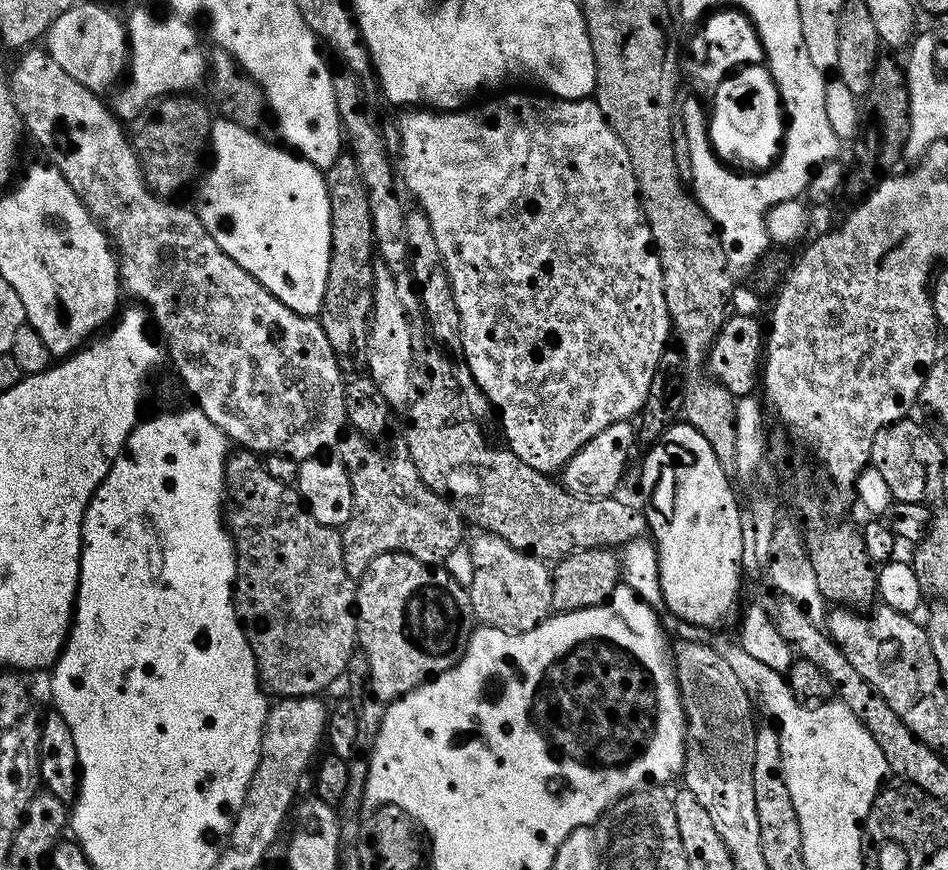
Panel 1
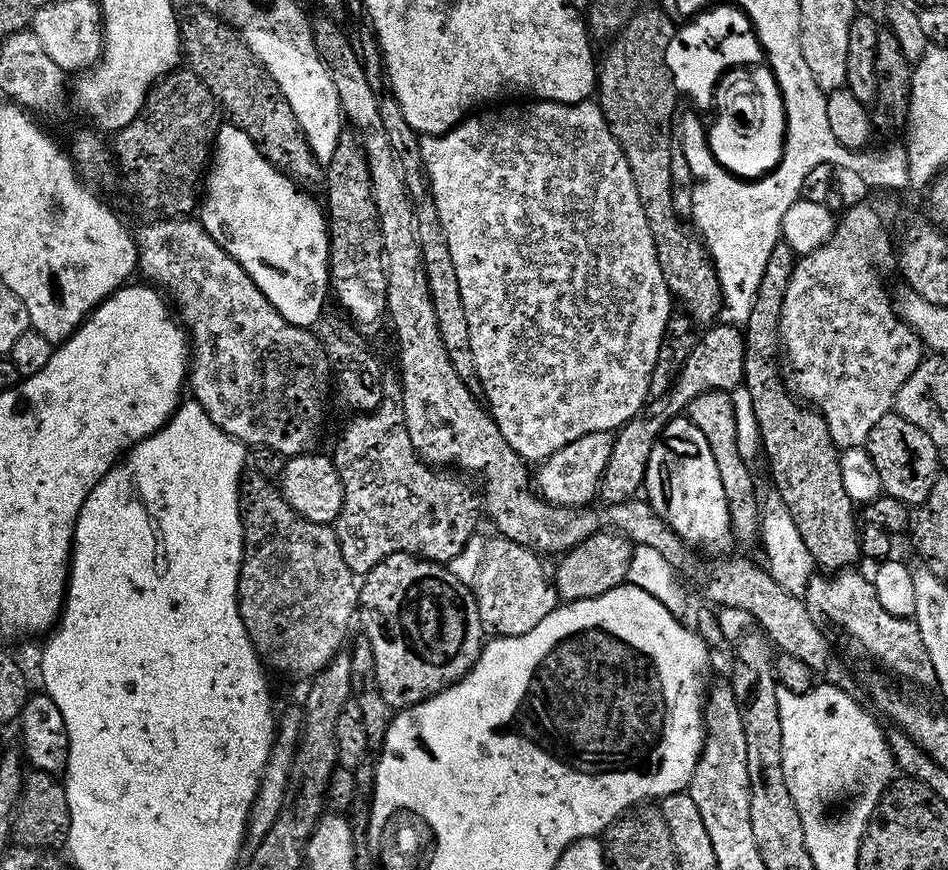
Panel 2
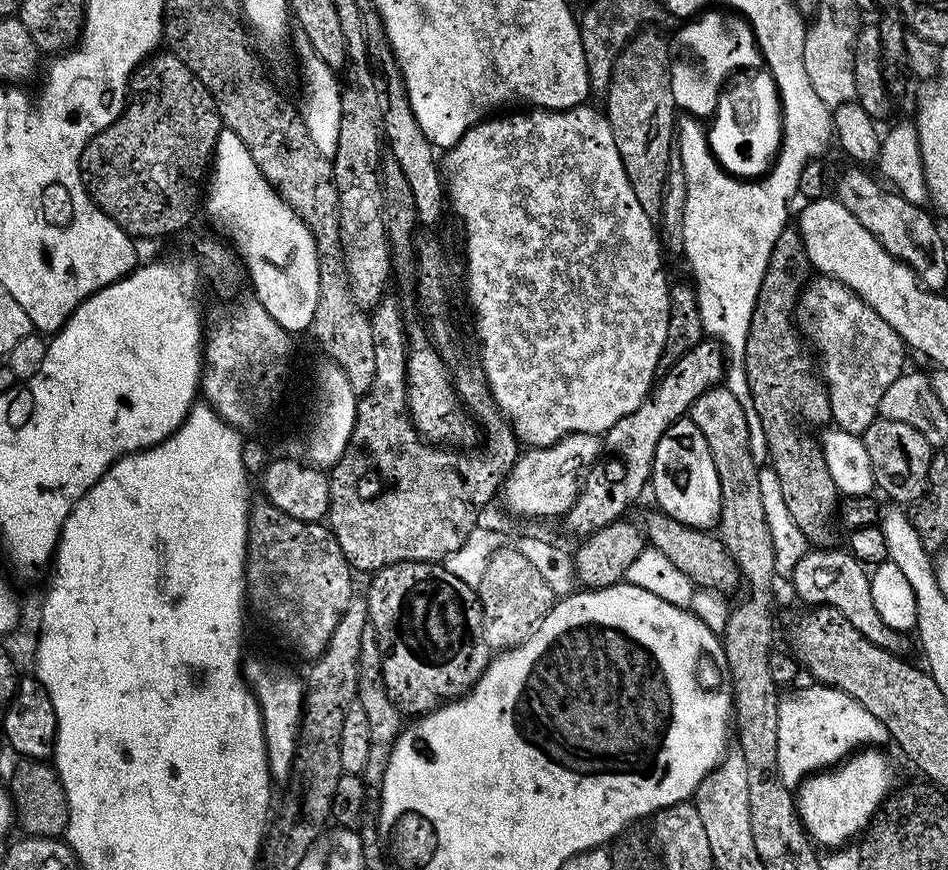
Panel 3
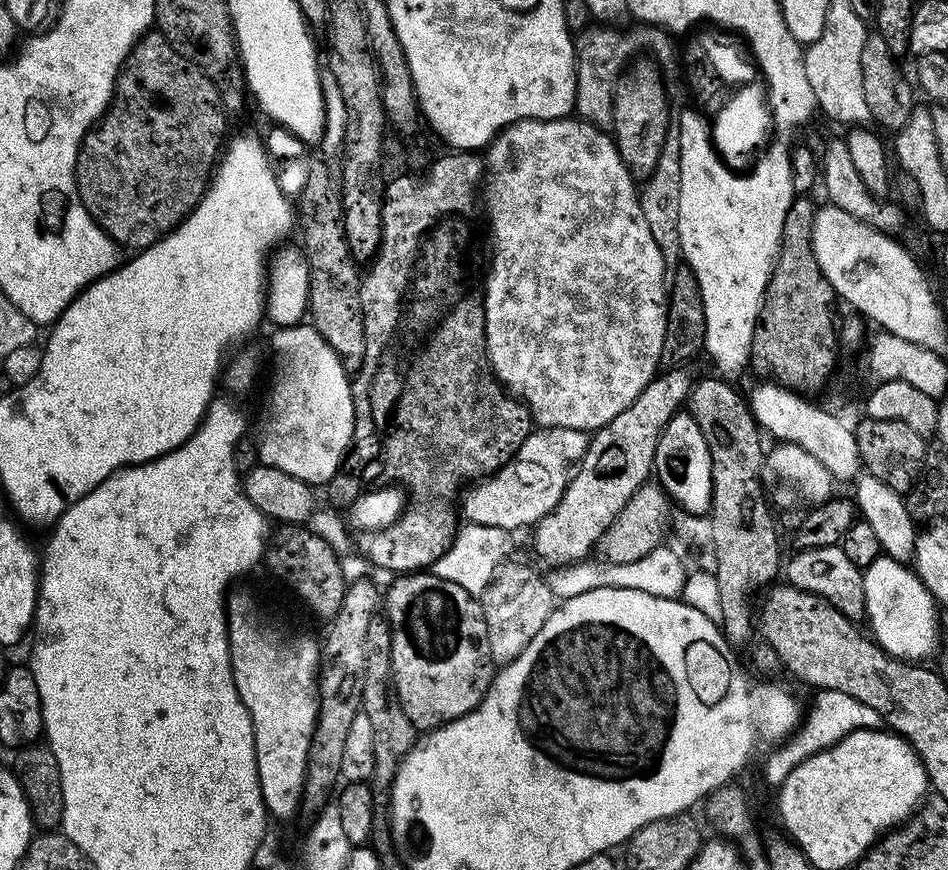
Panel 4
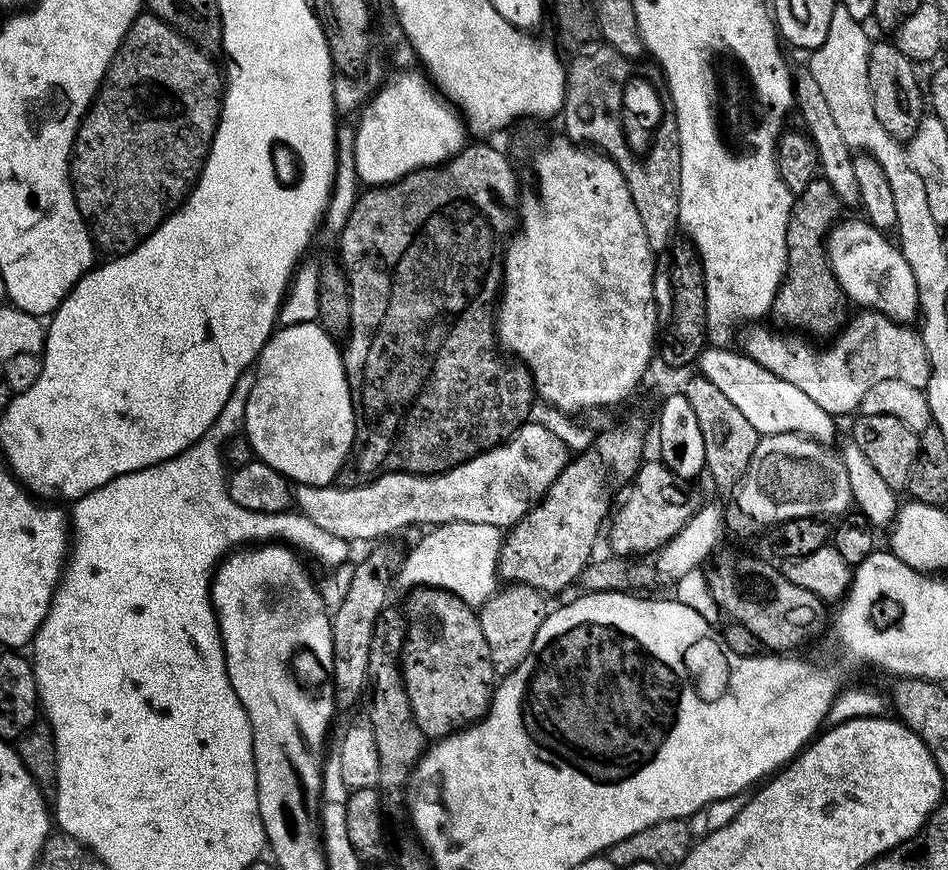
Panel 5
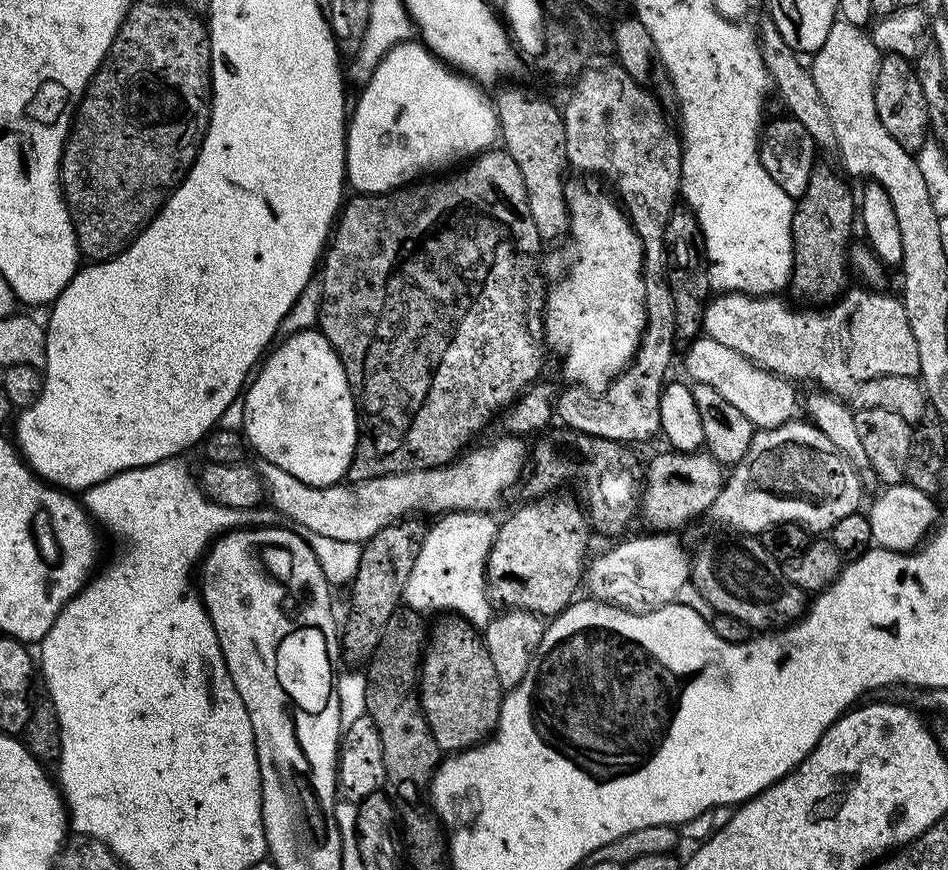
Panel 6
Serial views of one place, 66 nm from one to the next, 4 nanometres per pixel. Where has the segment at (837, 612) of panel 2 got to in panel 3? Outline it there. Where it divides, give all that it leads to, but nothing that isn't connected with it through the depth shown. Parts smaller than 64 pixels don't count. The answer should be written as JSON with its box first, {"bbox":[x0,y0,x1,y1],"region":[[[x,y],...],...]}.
{"bbox":[790,546,905,654],"region":[[[828,546],[823,550],[809,550],[794,566],[790,583],[793,590],[805,600],[805,605],[825,604],[834,610],[842,610],[842,614],[846,614],[846,619],[850,621],[850,626],[854,626],[854,630],[870,638],[870,642],[897,654],[905,651],[903,649],[905,637],[890,626],[886,626],[878,610],[874,610],[874,594],[869,569],[854,559],[851,552],[847,550],[839,552],[836,546]]]}

